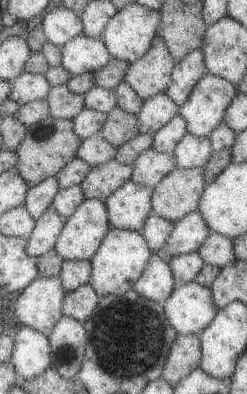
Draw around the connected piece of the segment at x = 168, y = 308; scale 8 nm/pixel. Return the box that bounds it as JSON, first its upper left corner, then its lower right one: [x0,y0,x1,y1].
[161,280,217,335]

